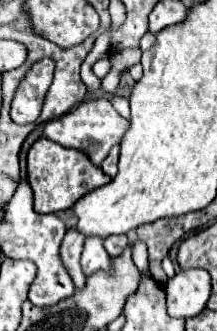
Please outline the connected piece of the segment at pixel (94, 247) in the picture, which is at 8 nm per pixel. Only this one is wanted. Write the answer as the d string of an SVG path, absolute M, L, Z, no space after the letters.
M89 235L85 239L85 247L83 247L83 255L81 255L81 267L83 267L83 273L87 277L99 269L107 271L111 267L111 257L107 255L107 251L103 247L103 240L99 237Z

